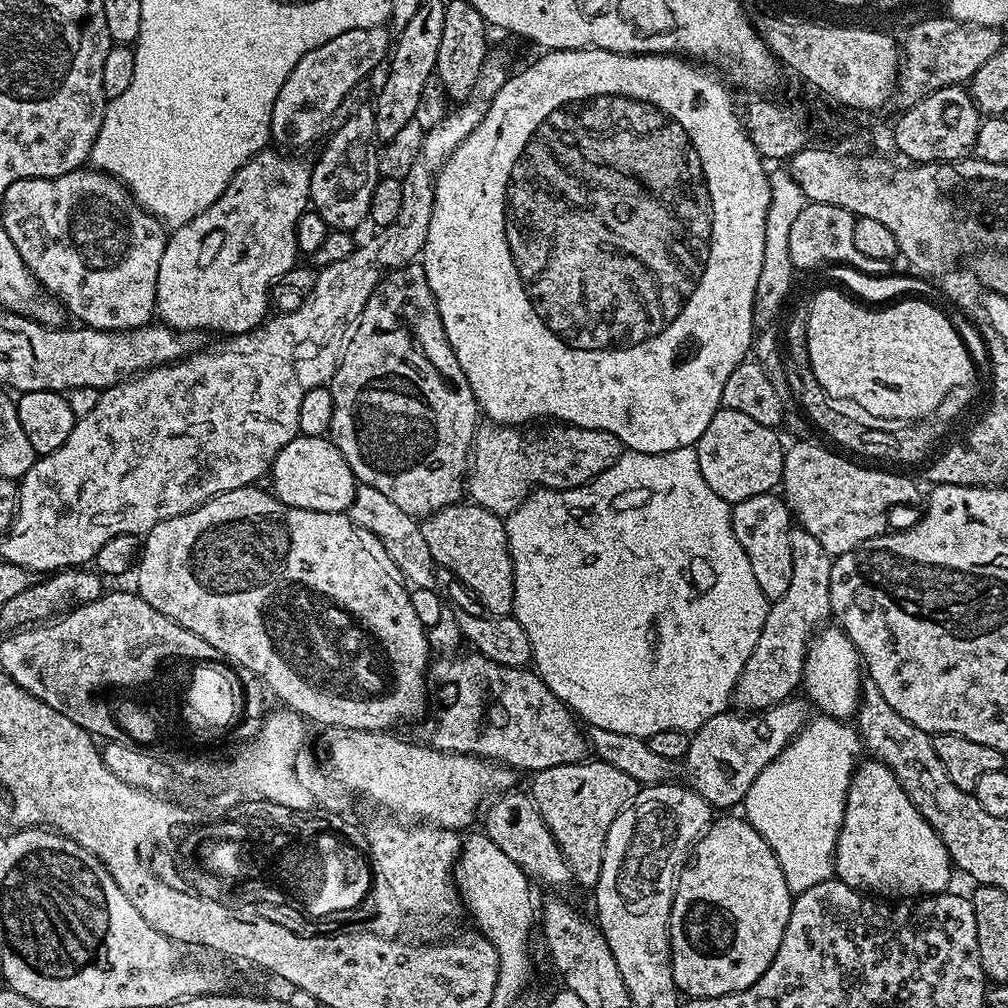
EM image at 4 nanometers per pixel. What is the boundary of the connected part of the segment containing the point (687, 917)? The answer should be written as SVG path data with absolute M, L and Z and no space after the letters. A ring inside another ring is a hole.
M736 814L721 815L724 816L721 820L720 817L713 819L707 832L696 841L696 847L692 849L690 859L683 865L676 882L676 897L670 910L668 937L672 943L674 982L677 989L688 998L729 996L754 986L754 982L758 982L758 978L762 978L762 974L766 974L770 962L774 962L774 954L778 954L778 946L782 946L782 934L786 930L786 922L790 922L794 893L790 890L790 886L786 886L786 874L782 874L782 866L778 862L778 858L774 858L774 850L770 850L766 838L762 838L762 834L758 834L758 830L754 830L754 826L747 819L739 820L738 817L732 815Z

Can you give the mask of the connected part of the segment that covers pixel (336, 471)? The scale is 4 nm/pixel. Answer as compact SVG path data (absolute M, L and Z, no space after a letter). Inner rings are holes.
M297 436L274 458L270 469L271 491L286 506L318 512L347 513L356 497L358 481L346 458L331 439Z

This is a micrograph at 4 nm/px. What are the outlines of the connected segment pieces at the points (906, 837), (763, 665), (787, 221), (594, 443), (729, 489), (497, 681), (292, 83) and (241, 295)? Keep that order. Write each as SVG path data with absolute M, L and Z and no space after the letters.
M866 760L857 767L848 787L844 821L836 843L835 879L880 898L923 898L947 893L954 865L942 838L910 802L893 772L881 760Z
M793 527L790 532L790 558L792 577L790 586L782 598L771 601L766 614L766 626L758 634L758 642L746 658L746 666L736 679L734 704L740 710L772 708L793 695L795 688L801 687L804 679L804 663L808 657L808 646L812 637L832 616L830 606L830 574L832 555L822 550L818 538L805 528Z
M776 166L768 173L770 182L770 210L766 212L766 254L762 256L762 274L758 274L758 290L754 298L752 322L757 329L775 325L776 315L792 288L794 269L790 262L790 229L806 203L802 186L789 174L787 167Z
M484 422L477 427L472 439L470 463L466 473L466 492L471 503L490 510L495 516L506 518L537 488L566 489L588 484L598 474L610 470L610 466L618 462L625 450L623 442L606 430L579 428L563 422L548 422L543 426L532 426L525 430L510 424Z
M721 407L694 446L698 466L702 466L702 478L706 478L710 490L729 505L758 494L775 493L784 479L786 448L783 443L780 445L780 434L777 429L762 426L762 422L754 422L747 414Z
M468 654L457 655L456 658L459 660L460 664L454 663L452 658L436 658L431 661L426 677L426 683L429 689L434 690L430 696L431 703L433 705L436 703L436 729L432 732L432 740L430 739L431 747L439 748L441 752L455 752L457 756L483 756L495 763L506 764L509 768L519 770L521 773L523 773L522 771L528 772L527 774L541 772L550 766L579 764L581 760L589 755L590 747L586 739L585 729L578 723L577 717L574 715L572 709L569 708L568 705L563 704L563 702L548 689L535 671L529 670L527 667L511 668L510 666L502 666L498 662L487 660L485 656L479 654L471 655L472 656Z
M384 26L346 30L346 34L338 34L338 38L330 38L330 42L322 42L322 46L307 52L298 62L298 66L290 70L286 82L282 82L282 90L278 90L278 98L274 98L272 107L270 136L275 143L277 140L281 144L277 144L281 149L300 150L296 148L304 148L319 138L320 127L322 130L327 125L343 99L361 87L362 82L367 81L385 63L390 52L390 36L388 40L387 31L389 29Z
M272 151L259 152L246 161L214 206L165 239L162 262L158 262L156 312L168 327L180 332L239 334L264 323L269 315L272 285L298 264L296 223L310 208L312 172L309 161L299 160L299 155Z

